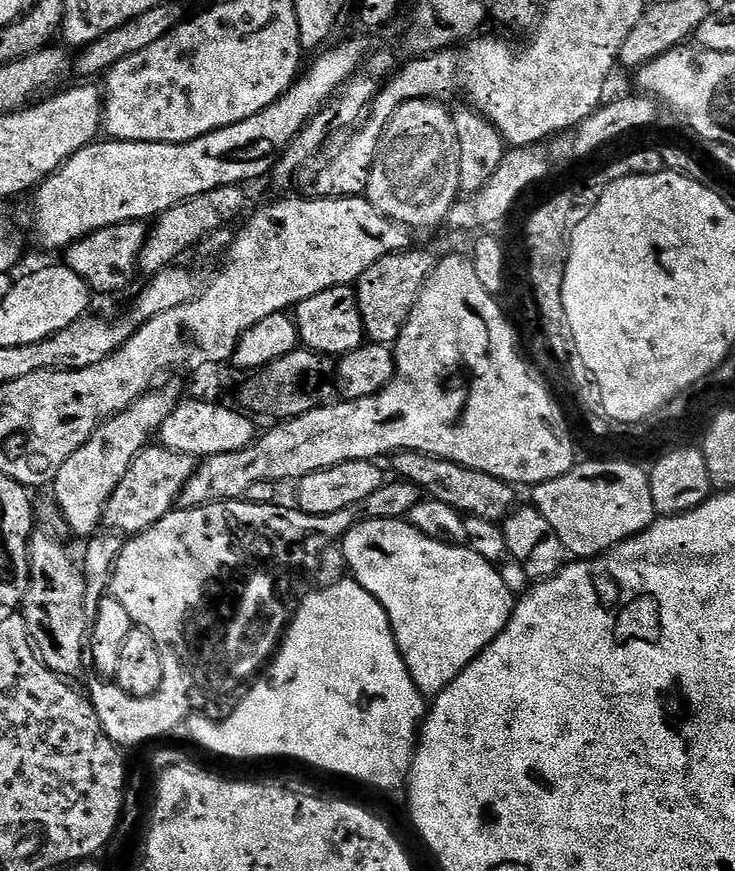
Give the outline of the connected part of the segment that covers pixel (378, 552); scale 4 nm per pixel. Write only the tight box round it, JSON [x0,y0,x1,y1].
[342,520,514,698]

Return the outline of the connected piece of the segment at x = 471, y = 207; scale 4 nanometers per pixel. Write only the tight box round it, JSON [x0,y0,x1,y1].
[446,146,550,232]

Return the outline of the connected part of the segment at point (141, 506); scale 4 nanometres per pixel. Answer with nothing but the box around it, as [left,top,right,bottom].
[103,446,197,538]

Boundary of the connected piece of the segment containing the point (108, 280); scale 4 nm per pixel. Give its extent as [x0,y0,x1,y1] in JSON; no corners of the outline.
[62,220,149,293]

